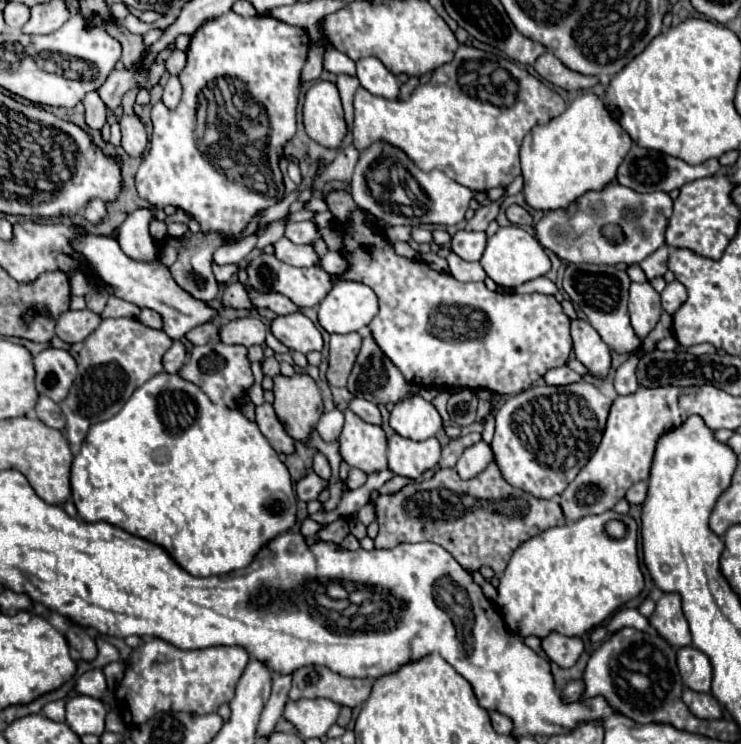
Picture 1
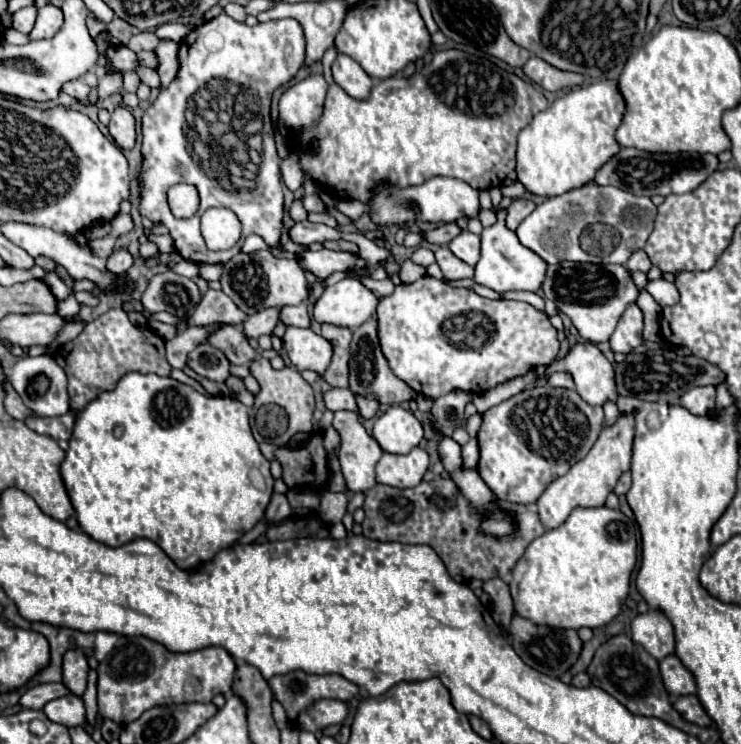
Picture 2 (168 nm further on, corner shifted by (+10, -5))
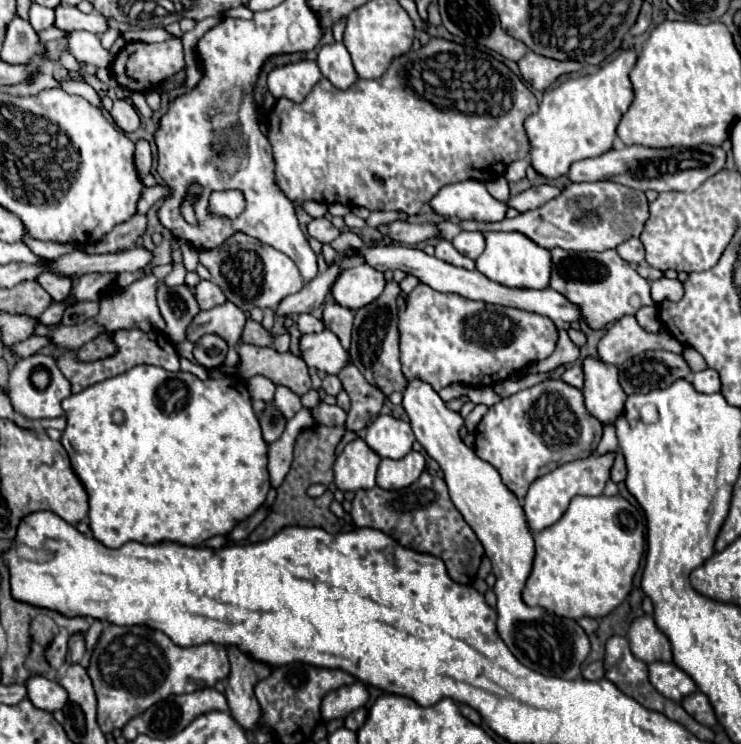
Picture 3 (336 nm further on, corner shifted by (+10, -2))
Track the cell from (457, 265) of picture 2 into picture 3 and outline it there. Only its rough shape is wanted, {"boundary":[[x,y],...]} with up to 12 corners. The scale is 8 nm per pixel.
{"boundary":[[443,240],[435,246],[435,256],[443,262],[475,270],[475,262]]}

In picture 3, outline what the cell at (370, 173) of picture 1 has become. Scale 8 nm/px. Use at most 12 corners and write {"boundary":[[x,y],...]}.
{"boundary":[[477,180],[443,186],[429,200],[435,214],[497,222],[507,204]]}

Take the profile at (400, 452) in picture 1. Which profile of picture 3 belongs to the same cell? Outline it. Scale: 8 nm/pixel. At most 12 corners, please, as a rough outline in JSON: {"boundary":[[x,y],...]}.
{"boundary":[[415,450],[383,458],[377,486],[407,488],[421,476],[425,458]]}

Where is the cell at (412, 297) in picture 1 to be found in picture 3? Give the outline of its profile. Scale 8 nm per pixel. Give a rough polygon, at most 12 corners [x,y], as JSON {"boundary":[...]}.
{"boundary":[[417,284],[405,378],[495,386],[551,356],[541,314]]}

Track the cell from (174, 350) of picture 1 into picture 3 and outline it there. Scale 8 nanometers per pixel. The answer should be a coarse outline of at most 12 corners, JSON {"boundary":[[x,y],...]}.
{"boundary":[[235,304],[199,312],[187,328],[195,344],[221,336],[229,350],[224,366],[239,362],[236,349],[245,314]]}

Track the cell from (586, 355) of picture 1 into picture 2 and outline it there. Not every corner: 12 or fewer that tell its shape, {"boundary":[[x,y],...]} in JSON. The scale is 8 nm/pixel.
{"boundary":[[593,343],[547,365],[567,371],[589,405],[617,399],[613,365]]}

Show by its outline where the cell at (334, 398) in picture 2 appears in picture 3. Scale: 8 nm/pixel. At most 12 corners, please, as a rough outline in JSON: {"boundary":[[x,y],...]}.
{"boundary":[[325,376],[323,390],[337,396],[343,390],[337,376]]}

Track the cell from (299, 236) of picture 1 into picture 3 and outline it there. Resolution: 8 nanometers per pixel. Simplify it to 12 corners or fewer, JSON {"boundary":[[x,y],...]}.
{"boundary":[[313,218],[307,234],[321,244],[335,240],[341,230],[325,218]]}

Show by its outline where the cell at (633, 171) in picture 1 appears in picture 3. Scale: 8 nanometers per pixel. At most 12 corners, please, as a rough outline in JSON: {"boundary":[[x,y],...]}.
{"boundary":[[623,146],[573,164],[573,182],[691,192],[723,148]]}

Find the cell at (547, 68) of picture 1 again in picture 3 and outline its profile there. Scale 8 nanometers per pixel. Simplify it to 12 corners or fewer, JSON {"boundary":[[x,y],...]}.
{"boundary":[[527,52],[517,64],[535,90],[559,76],[581,70],[579,62],[559,62]]}

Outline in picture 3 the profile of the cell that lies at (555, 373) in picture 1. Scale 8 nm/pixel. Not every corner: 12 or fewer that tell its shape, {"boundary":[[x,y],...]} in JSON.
{"boundary":[[579,362],[567,366],[561,380],[583,388]]}

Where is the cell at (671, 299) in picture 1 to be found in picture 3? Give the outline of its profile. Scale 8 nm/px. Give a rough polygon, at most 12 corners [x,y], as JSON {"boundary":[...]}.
{"boundary":[[659,278],[651,282],[651,298],[681,300],[679,280]]}

